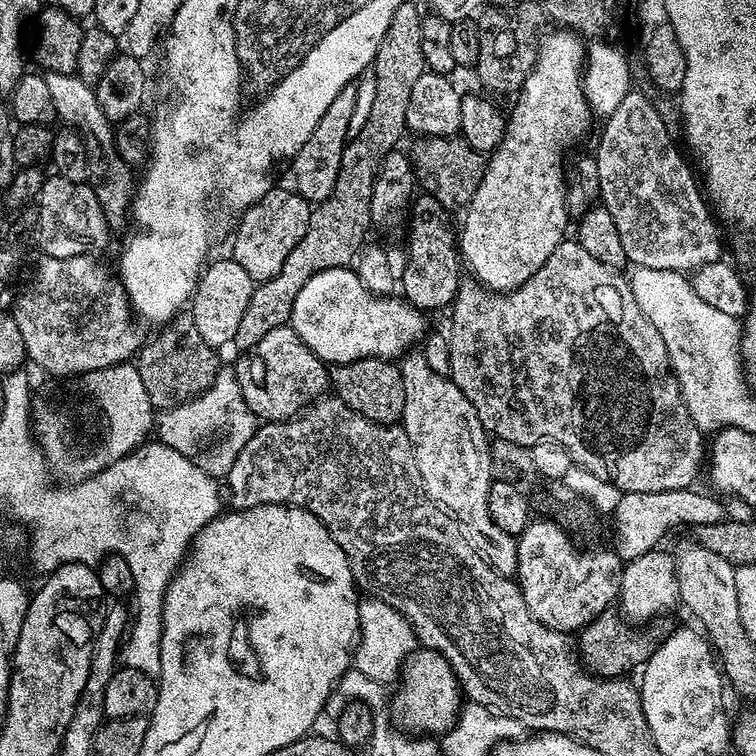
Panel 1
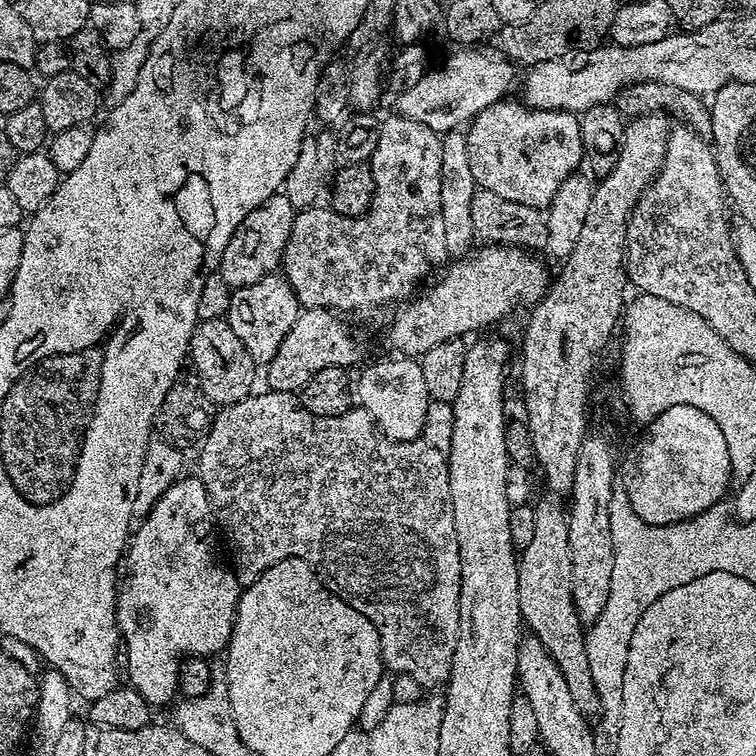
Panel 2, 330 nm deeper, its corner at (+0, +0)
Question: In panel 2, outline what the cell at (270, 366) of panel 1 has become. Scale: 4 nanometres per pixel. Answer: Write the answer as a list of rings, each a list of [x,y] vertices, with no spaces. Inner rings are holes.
[[[225,317],[206,319],[196,326],[192,332],[189,359],[191,363],[194,362],[193,371],[197,380],[200,381],[203,392],[210,398],[213,405],[233,404],[251,395],[258,362]]]

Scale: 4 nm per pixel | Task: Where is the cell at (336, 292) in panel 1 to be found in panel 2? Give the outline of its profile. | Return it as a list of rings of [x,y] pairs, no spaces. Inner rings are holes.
[[[273,274],[233,291],[226,319],[257,362],[273,360],[302,311],[296,289],[283,275]]]

